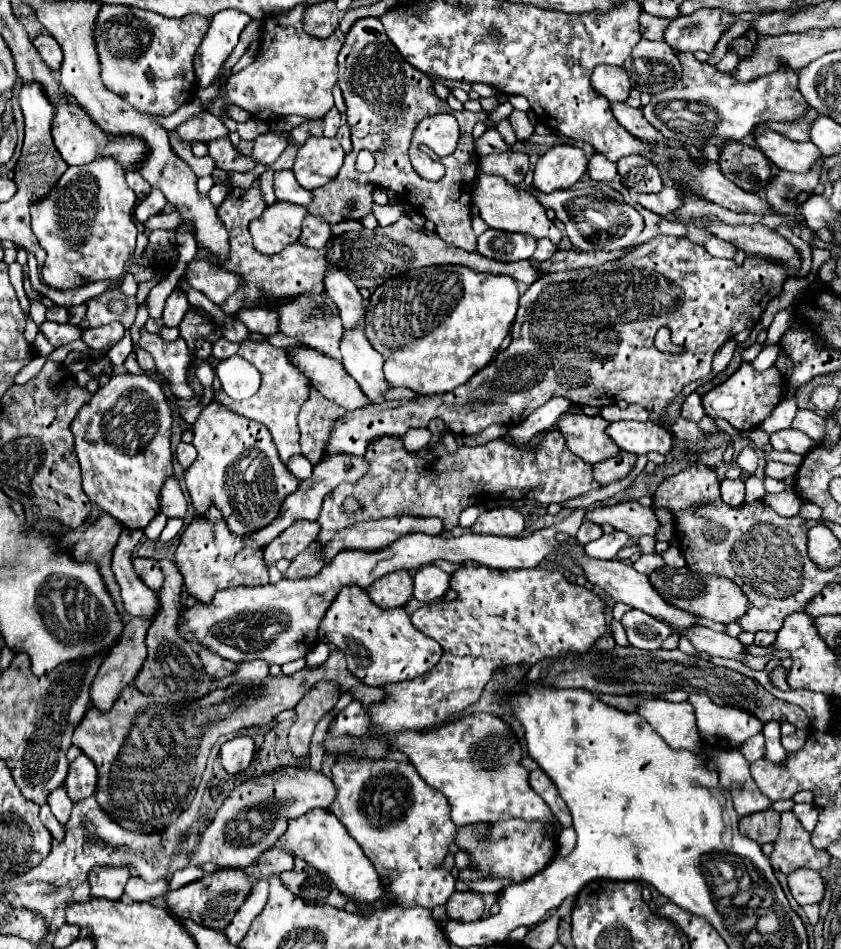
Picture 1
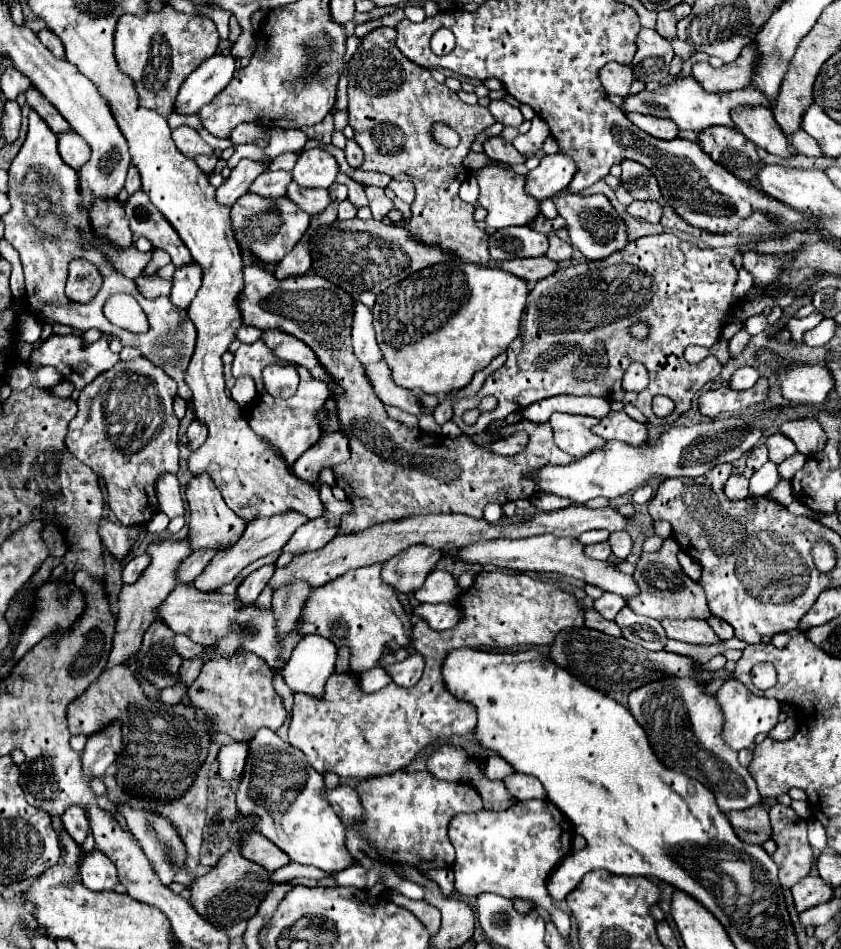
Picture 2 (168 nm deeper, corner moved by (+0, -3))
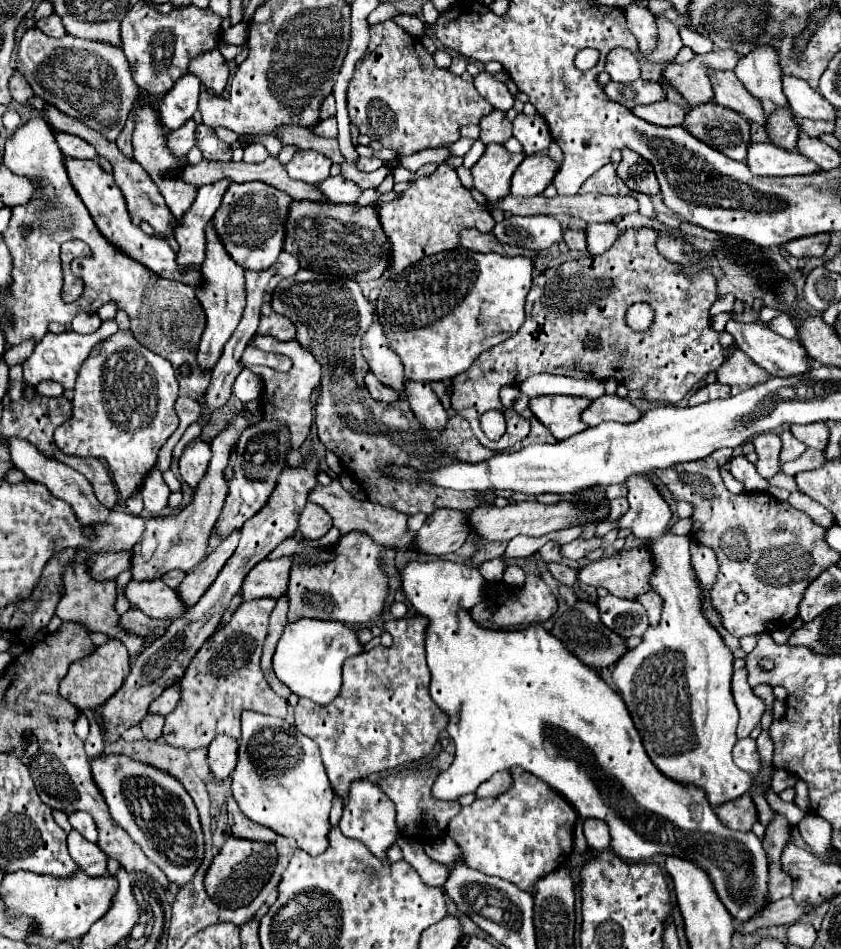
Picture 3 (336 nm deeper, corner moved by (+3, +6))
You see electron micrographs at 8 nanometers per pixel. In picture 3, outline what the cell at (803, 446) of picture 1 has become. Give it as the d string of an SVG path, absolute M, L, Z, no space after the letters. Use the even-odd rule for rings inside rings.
M762 433L762 435L754 437L752 443L754 443L756 453L758 453L756 469L766 481L770 481L782 469L782 463L780 463L780 449L782 449L780 435L776 435L776 433Z

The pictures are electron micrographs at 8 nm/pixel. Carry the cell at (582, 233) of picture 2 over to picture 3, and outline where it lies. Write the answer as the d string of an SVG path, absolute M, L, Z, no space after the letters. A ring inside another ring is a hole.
M602 223L602 225L586 225L586 247L590 255L600 255L606 249L612 247L612 243L618 239L618 227L614 223Z

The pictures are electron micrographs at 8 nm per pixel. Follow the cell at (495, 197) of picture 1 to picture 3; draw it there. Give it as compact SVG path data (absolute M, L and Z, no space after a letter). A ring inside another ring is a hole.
M490 143L480 161L472 167L474 187L490 201L490 205L510 195L510 177L522 159L522 153L510 155L504 145Z

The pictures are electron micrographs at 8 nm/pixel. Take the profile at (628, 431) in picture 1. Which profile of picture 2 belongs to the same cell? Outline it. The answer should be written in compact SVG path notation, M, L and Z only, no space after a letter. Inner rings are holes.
M611 410L605 418L599 420L597 426L593 426L593 434L601 436L603 440L617 438L621 442L629 442L633 446L639 446L641 442L647 440L647 426L629 418L623 410L621 412Z

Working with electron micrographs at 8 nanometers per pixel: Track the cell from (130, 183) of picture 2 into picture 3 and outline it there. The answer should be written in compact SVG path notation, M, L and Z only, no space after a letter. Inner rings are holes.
M130 115L130 119L126 121L126 127L122 129L120 137L116 139L118 149L124 153L124 157L130 157L130 159L134 159L134 155L132 155L132 131L134 131L134 125L132 125L132 115Z

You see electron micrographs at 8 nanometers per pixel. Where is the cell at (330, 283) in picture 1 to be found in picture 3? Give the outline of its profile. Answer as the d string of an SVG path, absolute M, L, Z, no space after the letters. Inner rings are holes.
M374 319L370 329L362 337L362 355L366 357L370 371L384 383L394 387L396 391L402 391L404 385L404 369L398 359L398 355L390 349L386 335L380 327L380 323Z

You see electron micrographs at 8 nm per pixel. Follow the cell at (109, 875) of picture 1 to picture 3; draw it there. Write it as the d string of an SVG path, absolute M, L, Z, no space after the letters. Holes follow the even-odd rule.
M74 829L68 833L68 851L86 875L90 875L90 877L106 875L106 863L108 863L106 853L102 853L102 849L96 843L86 841Z

